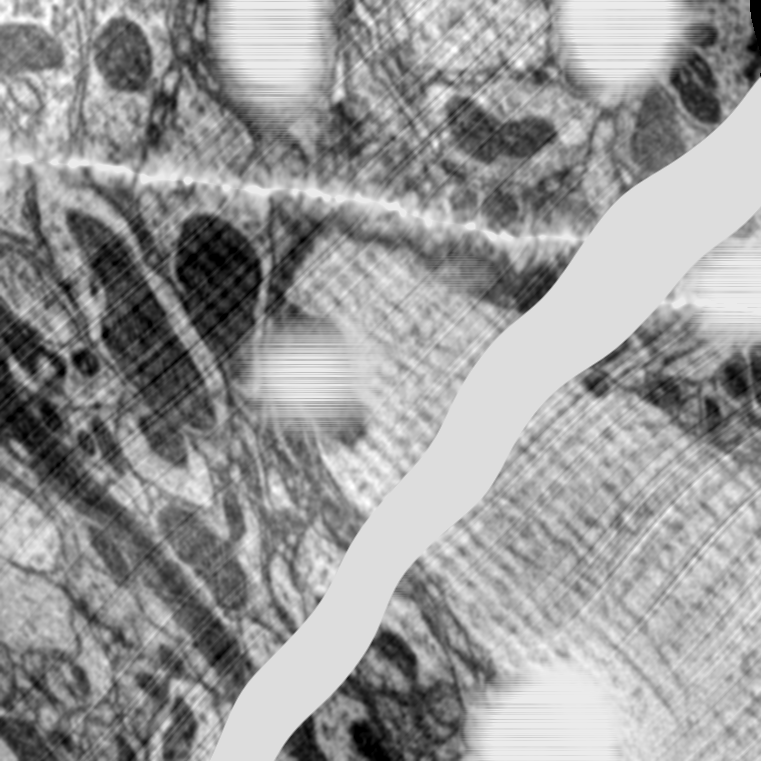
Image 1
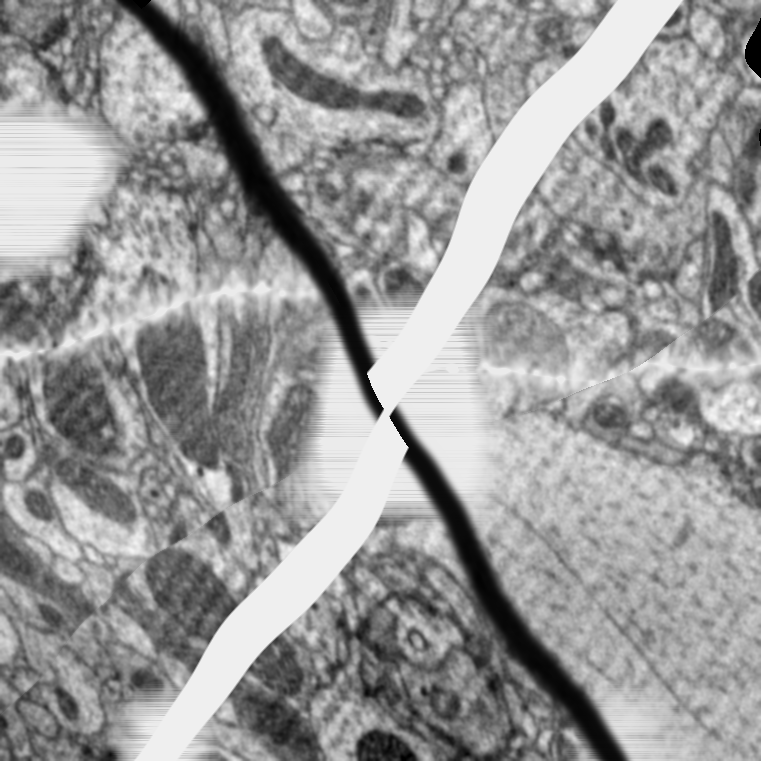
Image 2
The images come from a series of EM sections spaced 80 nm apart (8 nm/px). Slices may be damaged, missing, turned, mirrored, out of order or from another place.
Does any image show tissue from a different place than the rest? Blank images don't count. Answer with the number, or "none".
none

